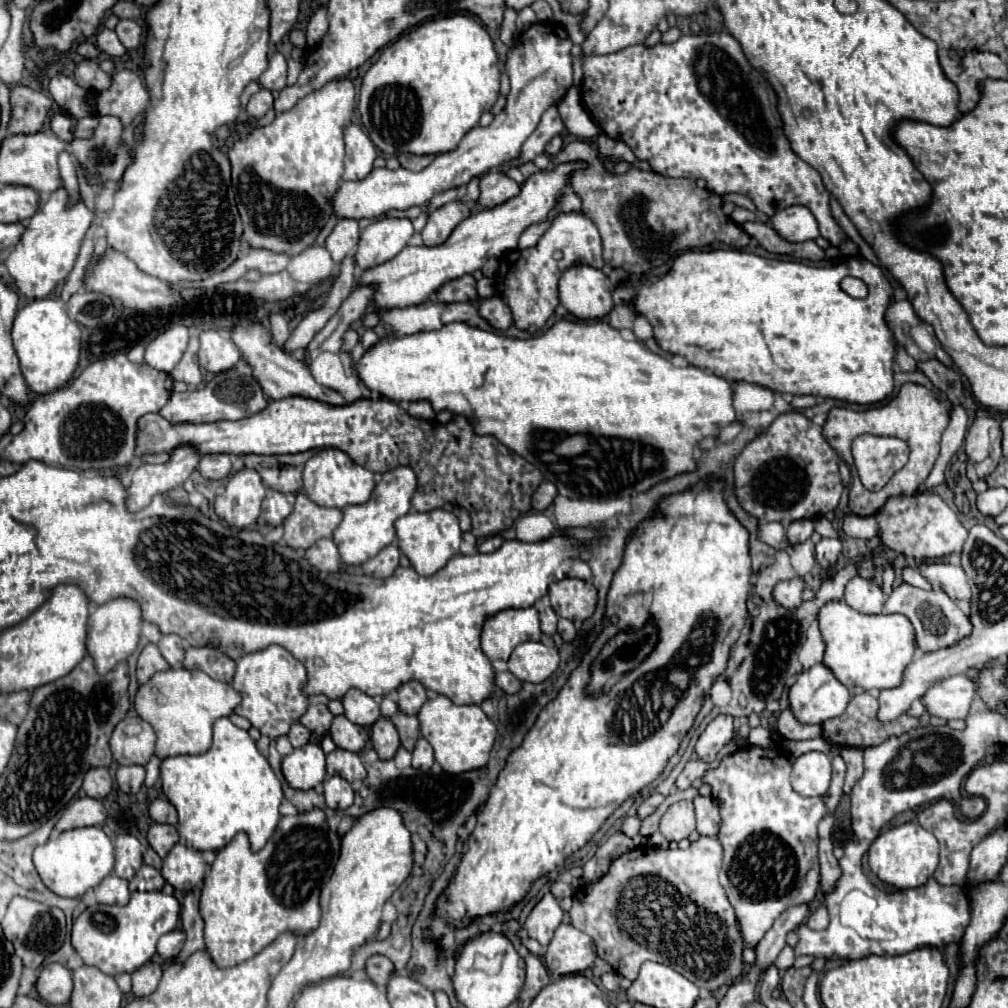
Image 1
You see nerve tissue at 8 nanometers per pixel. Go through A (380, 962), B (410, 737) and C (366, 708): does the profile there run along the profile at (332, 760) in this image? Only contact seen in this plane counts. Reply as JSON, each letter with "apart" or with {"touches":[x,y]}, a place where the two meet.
{"A":"apart","B":"apart","C":"apart"}

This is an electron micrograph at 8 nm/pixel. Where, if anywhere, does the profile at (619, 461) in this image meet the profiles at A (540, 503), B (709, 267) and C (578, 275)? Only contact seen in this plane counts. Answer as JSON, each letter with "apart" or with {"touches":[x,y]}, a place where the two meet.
{"A":{"touches":[552,483]},"B":{"touches":[709,372]},"C":{"touches":[585,320]}}

